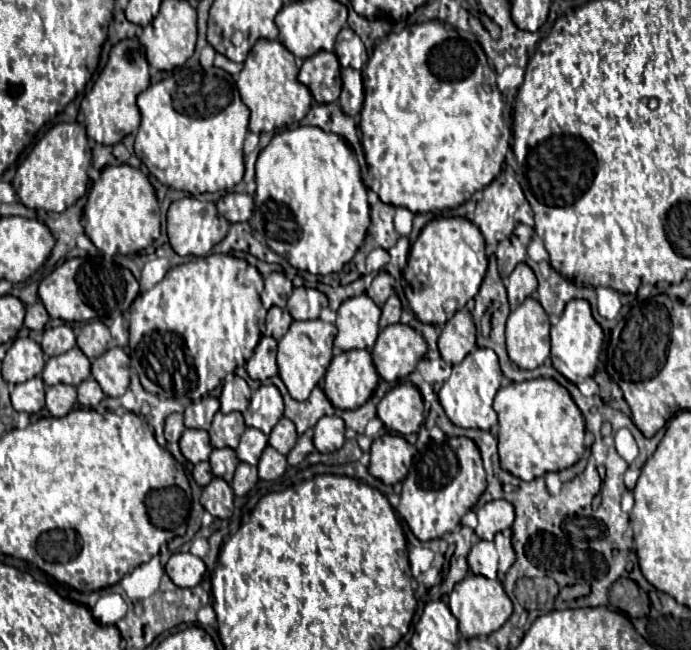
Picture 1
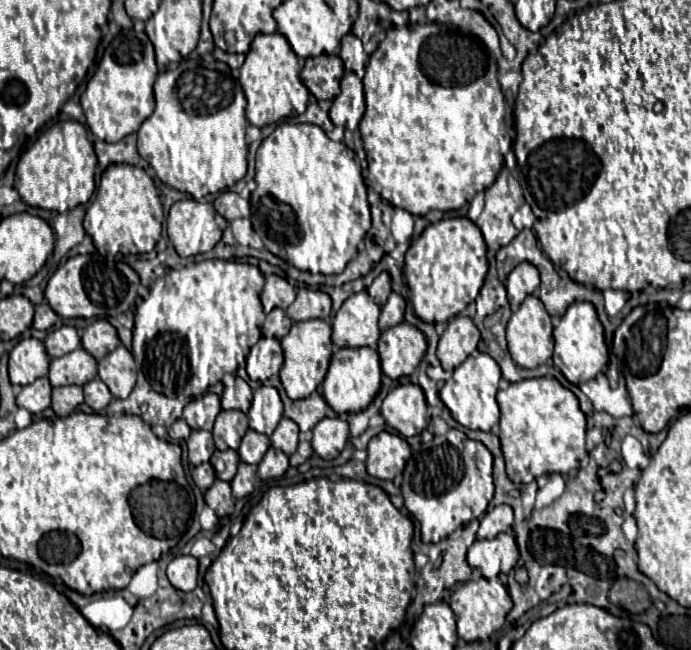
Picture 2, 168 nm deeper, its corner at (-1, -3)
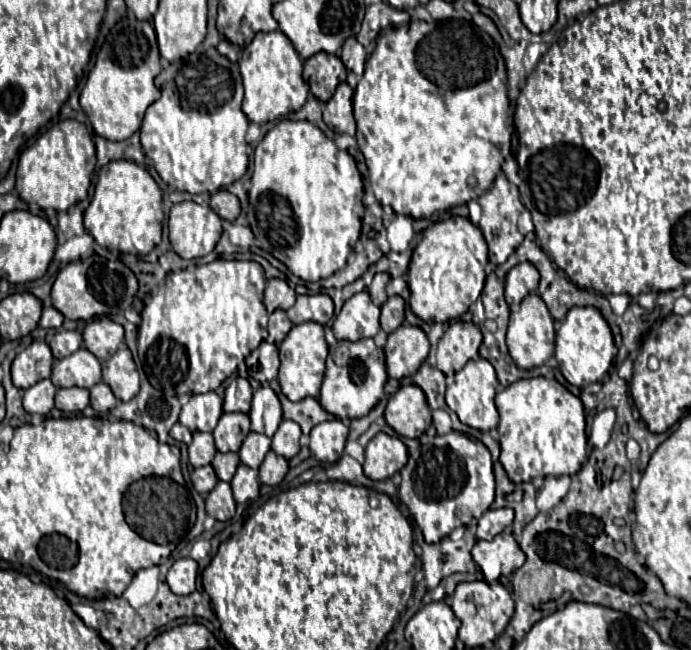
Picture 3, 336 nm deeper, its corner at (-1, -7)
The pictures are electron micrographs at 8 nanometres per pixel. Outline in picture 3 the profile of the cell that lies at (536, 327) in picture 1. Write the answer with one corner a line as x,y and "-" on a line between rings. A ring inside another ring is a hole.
527,294
521,302
521,308
511,314
506,333
506,345
515,364
523,370
543,366
553,356
553,348
555,348
553,318
551,318
551,314
539,294

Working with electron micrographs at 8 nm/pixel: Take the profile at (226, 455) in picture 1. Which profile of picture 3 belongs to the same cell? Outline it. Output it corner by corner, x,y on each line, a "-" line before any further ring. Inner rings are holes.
217,452
215,458
213,458
213,462
211,462
211,466
215,468
219,480
231,482
231,478
233,478
237,466
239,466
239,456
235,452
225,452
225,454

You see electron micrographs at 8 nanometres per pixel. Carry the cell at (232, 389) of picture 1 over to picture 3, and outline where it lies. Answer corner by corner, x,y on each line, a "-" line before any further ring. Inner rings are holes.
237,376
225,388
223,410
225,412
247,412
251,408
251,394
253,394
253,390
251,390
247,378

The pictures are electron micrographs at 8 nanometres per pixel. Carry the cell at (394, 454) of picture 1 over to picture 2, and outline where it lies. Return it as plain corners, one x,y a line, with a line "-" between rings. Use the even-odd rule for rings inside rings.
379,432
375,438
371,438
367,454
367,472
373,478
393,480
403,472
405,462
411,456
411,448
397,434

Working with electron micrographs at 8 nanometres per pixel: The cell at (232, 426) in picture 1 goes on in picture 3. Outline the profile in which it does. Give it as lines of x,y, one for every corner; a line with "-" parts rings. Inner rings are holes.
225,412
213,430
215,446
219,452
237,452
249,432
251,430
249,430
249,416
247,414
243,414
243,412
227,414

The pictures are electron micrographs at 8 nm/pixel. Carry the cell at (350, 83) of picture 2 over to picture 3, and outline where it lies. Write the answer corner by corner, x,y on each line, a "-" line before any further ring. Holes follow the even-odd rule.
347,82
337,86
331,100
325,104
323,122
335,134
349,134
355,136
355,118
353,118
353,90

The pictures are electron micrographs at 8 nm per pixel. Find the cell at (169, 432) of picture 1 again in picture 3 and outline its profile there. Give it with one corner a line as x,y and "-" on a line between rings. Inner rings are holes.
177,422
170,431
170,436
178,441
189,445
192,441
192,432
179,422

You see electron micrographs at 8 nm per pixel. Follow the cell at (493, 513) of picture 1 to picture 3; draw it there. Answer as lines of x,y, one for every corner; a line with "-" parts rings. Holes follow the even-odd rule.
497,508
497,510
487,510
479,518
477,526
477,538
479,540
493,540
497,534
501,534
505,528
513,524
513,510
511,508

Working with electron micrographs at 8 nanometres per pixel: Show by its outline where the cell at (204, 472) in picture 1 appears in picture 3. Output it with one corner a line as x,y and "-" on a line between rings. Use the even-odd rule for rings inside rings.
201,466
197,468
193,474
191,474
191,482
193,482
193,488
199,492
199,494
209,494
213,490
213,486
217,484
217,474
211,466

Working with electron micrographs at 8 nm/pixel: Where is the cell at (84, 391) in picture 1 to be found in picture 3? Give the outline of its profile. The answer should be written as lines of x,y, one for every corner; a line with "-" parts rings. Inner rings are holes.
99,382
89,392
91,392
91,408
95,412
109,412
111,408
115,408
117,398
113,396
111,388
105,382

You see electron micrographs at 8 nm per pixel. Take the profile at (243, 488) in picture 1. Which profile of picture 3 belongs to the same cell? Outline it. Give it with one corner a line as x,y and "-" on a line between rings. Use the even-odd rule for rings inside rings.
239,464
233,480
231,480
231,488
233,488
233,496
237,502
247,502
247,500
255,500
259,496
259,472

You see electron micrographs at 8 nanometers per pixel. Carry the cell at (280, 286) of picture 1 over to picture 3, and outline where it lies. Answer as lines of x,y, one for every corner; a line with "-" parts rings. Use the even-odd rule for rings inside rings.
271,278
265,288
265,308
267,312
273,312
277,308
289,310
295,304
295,290
281,278

